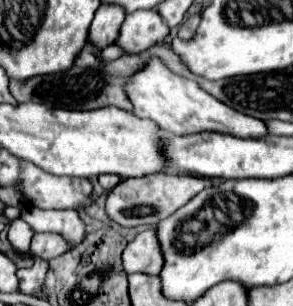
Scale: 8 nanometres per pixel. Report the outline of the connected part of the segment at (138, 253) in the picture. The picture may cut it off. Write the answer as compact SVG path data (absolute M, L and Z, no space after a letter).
M149 228L137 234L123 252L123 268L125 272L149 272L159 274L163 268L163 252L157 238L157 230Z

